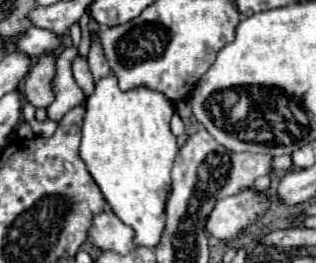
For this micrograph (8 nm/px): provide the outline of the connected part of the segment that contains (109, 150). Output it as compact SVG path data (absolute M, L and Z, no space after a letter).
M107 75L95 83L95 91L85 101L85 121L83 139L79 155L87 165L87 171L99 185L103 197L111 205L113 213L135 229L135 243L143 247L155 247L161 239L165 227L165 201L171 189L171 167L177 157L177 137L169 129L171 115L175 113L173 103L159 91L149 87L135 87L131 91L121 91L115 75Z

